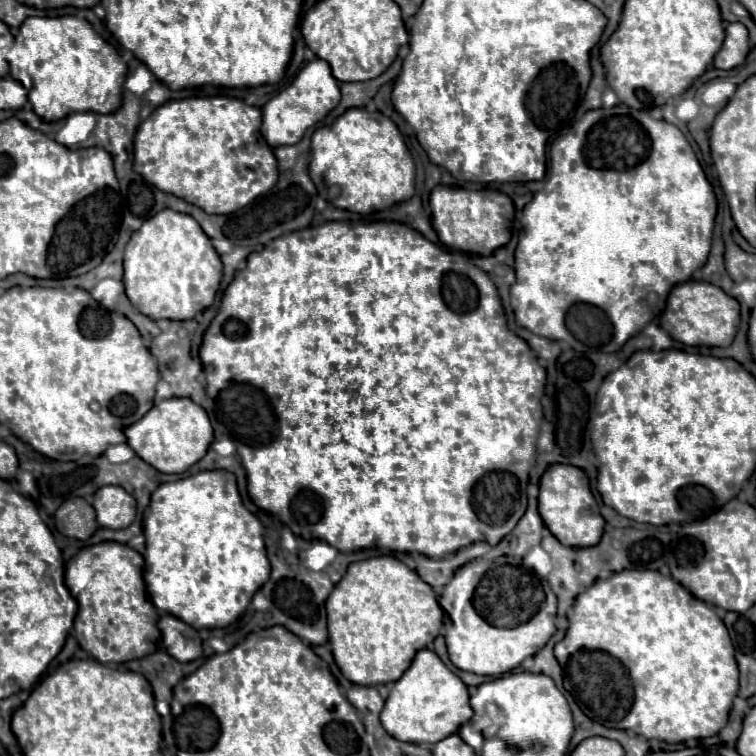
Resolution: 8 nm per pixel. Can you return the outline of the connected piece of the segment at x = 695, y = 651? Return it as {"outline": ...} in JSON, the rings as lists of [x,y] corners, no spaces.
{"outline":[[[631,569],[613,573],[609,579],[591,585],[589,591],[583,591],[573,605],[565,639],[555,645],[555,657],[569,659],[569,655],[581,649],[607,651],[629,669],[635,687],[635,701],[627,715],[613,721],[613,727],[631,729],[645,739],[659,739],[667,743],[713,737],[725,727],[729,709],[739,691],[735,649],[727,627],[717,617],[713,607],[695,599],[671,577],[663,577],[659,571]]]}

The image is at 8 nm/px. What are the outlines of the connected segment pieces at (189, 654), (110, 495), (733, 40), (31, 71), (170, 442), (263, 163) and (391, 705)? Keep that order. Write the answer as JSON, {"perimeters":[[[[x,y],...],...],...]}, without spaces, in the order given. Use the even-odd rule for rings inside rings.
{"perimeters":[[[[163,615],[159,619],[159,629],[163,635],[163,645],[171,657],[181,663],[195,661],[203,655],[203,641],[199,633],[173,615]]],[[[117,485],[97,489],[93,507],[97,511],[97,523],[107,529],[125,529],[135,519],[135,499]]],[[[729,23],[725,33],[725,43],[721,51],[715,55],[717,69],[733,69],[737,65],[743,65],[749,53],[749,33],[743,23]]],[[[73,15],[27,19],[19,27],[7,61],[11,77],[28,90],[29,103],[43,121],[85,111],[113,113],[121,105],[127,65],[115,47],[103,41],[85,19]]],[[[173,397],[157,401],[153,409],[143,419],[139,419],[139,423],[127,427],[125,435],[131,449],[157,471],[183,473],[207,453],[213,441],[213,427],[203,407],[199,407],[191,399]]],[[[189,97],[189,99],[179,99],[179,101],[167,101],[163,105],[159,105],[137,129],[135,135],[135,159],[133,159],[133,171],[143,175],[153,187],[157,187],[159,191],[165,193],[173,193],[197,207],[201,207],[205,213],[219,213],[219,215],[229,215],[235,213],[239,209],[243,209],[245,205],[249,205],[255,197],[267,193],[275,183],[277,183],[277,159],[273,155],[273,149],[267,145],[267,141],[261,137],[259,133],[261,127],[261,109],[247,105],[241,99],[233,99],[233,97]]],[[[421,649],[417,651],[411,667],[403,673],[403,677],[393,683],[391,693],[381,711],[381,723],[385,731],[397,741],[433,745],[439,739],[457,733],[459,727],[471,719],[471,715],[473,709],[469,705],[467,685],[445,667],[437,653]]]]}

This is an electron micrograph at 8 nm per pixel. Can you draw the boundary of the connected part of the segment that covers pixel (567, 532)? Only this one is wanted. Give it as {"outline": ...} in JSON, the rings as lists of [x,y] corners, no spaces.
{"outline":[[[551,465],[539,487],[539,515],[547,529],[567,547],[593,547],[603,535],[605,521],[599,513],[599,505],[589,489],[589,479],[583,469],[573,465]]]}

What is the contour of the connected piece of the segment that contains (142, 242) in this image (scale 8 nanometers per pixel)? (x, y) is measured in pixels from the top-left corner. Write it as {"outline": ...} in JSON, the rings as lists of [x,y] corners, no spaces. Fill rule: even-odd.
{"outline":[[[163,209],[155,217],[144,220],[141,229],[137,229],[131,235],[131,241],[125,247],[125,293],[131,299],[131,303],[153,321],[157,319],[173,319],[173,321],[185,321],[193,319],[199,311],[207,309],[215,301],[215,293],[219,289],[223,275],[223,263],[217,255],[217,251],[211,245],[211,239],[203,233],[199,223],[185,213]]]}

